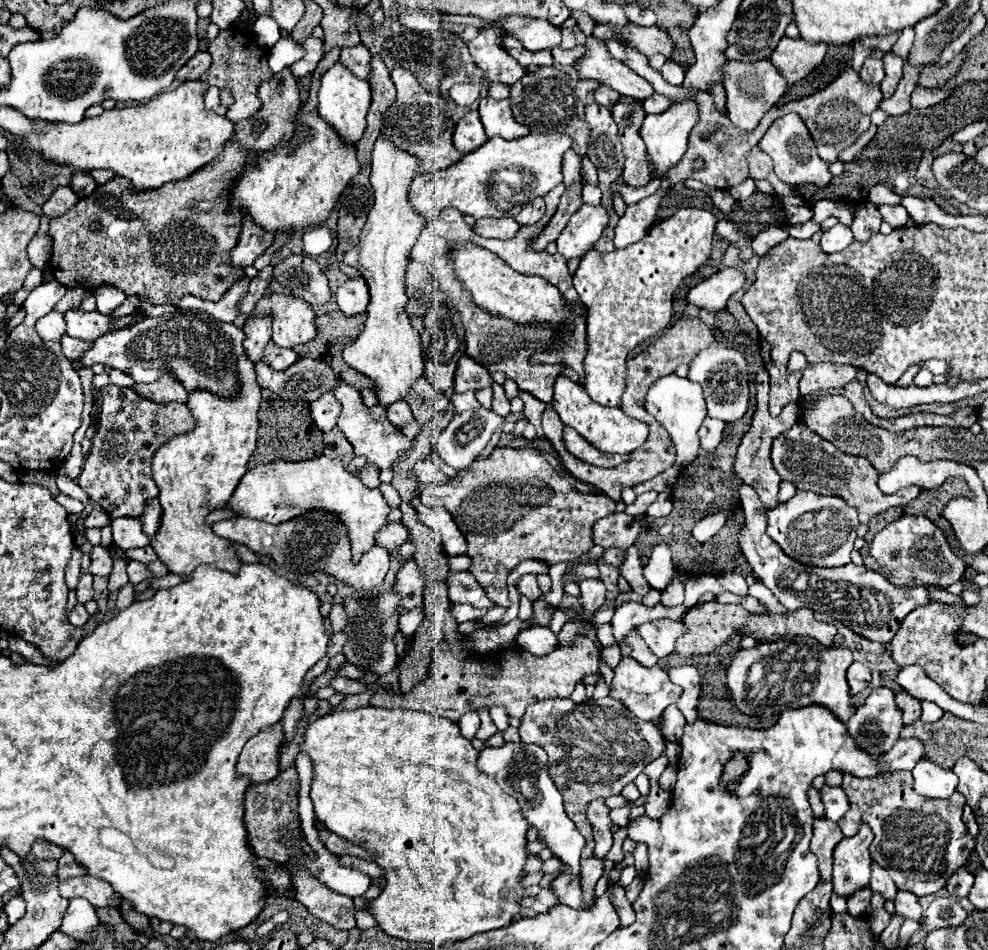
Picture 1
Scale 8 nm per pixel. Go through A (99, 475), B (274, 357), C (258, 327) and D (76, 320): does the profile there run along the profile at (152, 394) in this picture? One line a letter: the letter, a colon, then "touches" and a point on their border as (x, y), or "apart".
A: touches (156, 401)
B: apart
C: apart
D: apart

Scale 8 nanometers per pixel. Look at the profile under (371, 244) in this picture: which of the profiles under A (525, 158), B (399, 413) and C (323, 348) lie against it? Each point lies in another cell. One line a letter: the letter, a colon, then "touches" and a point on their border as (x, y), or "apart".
A: touches (411, 200)
B: touches (394, 401)
C: touches (350, 365)

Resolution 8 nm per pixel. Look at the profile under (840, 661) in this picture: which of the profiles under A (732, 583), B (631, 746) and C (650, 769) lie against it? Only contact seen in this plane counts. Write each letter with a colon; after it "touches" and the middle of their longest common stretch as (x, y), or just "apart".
A: apart
B: apart
C: apart

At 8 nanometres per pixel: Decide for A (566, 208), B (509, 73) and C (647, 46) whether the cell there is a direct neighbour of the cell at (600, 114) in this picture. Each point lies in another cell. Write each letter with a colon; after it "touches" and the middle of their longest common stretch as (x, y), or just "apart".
A: apart
B: apart
C: apart

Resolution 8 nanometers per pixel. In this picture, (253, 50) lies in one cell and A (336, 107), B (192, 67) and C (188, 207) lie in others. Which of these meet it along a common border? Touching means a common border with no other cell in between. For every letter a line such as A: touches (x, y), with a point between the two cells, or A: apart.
A: apart
B: touches (210, 65)
C: touches (259, 99)

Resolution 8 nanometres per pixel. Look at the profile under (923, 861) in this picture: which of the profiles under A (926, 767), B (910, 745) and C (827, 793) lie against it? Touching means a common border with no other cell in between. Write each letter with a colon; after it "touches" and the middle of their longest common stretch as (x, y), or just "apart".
A: touches (924, 795)
B: touches (895, 771)
C: touches (847, 801)

